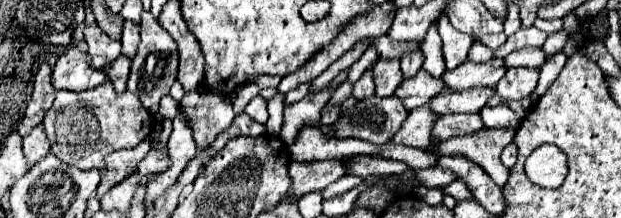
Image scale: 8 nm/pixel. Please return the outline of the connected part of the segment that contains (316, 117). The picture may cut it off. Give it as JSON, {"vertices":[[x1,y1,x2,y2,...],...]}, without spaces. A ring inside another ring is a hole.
{"vertices":[[329,85,321,91,313,91,313,93,305,95,301,101,289,105,285,109,285,119,283,119,283,127,281,127,279,137,287,145,291,145,303,125,321,127,321,109,331,99,331,93,333,93,333,87]]}

